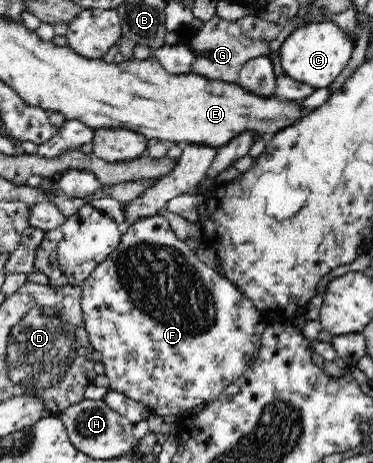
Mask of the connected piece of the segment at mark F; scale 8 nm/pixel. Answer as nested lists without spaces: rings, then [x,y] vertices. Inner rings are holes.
[[[160,214],[139,218],[129,227],[127,233],[122,235],[119,246],[107,256],[103,263],[99,264],[81,283],[81,311],[85,320],[85,330],[91,340],[92,346],[102,355],[101,362],[105,368],[105,376],[109,378],[109,388],[131,399],[145,404],[153,414],[176,415],[190,410],[199,405],[213,401],[220,393],[233,384],[243,373],[250,369],[255,355],[261,347],[261,337],[265,327],[269,324],[262,317],[262,313],[255,307],[255,304],[241,293],[218,269],[208,267],[199,260],[194,249],[188,247],[183,240],[177,239],[175,231],[171,229],[167,219]]]

